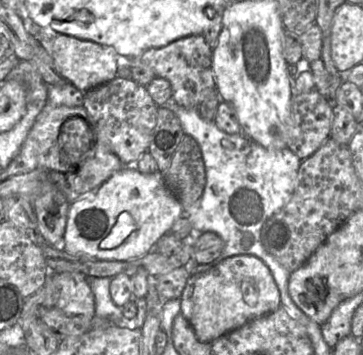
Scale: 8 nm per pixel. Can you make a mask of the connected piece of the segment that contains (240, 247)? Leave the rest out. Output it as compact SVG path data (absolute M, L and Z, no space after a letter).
M169 99L162 107L173 111L181 122L186 135L192 136L199 144L206 169L206 187L197 210L187 216L195 232L214 232L225 242L222 254L213 262L213 267L227 258L237 255L252 255L262 260L270 269L281 296L281 307L294 320L304 325L311 320L292 301L289 291L289 277L291 272L272 256L262 243L262 228L265 222L282 210L291 200L297 186L298 171L302 160L288 148L269 149L261 146L244 134L228 134L217 127L214 121L201 117L198 108L185 108Z

